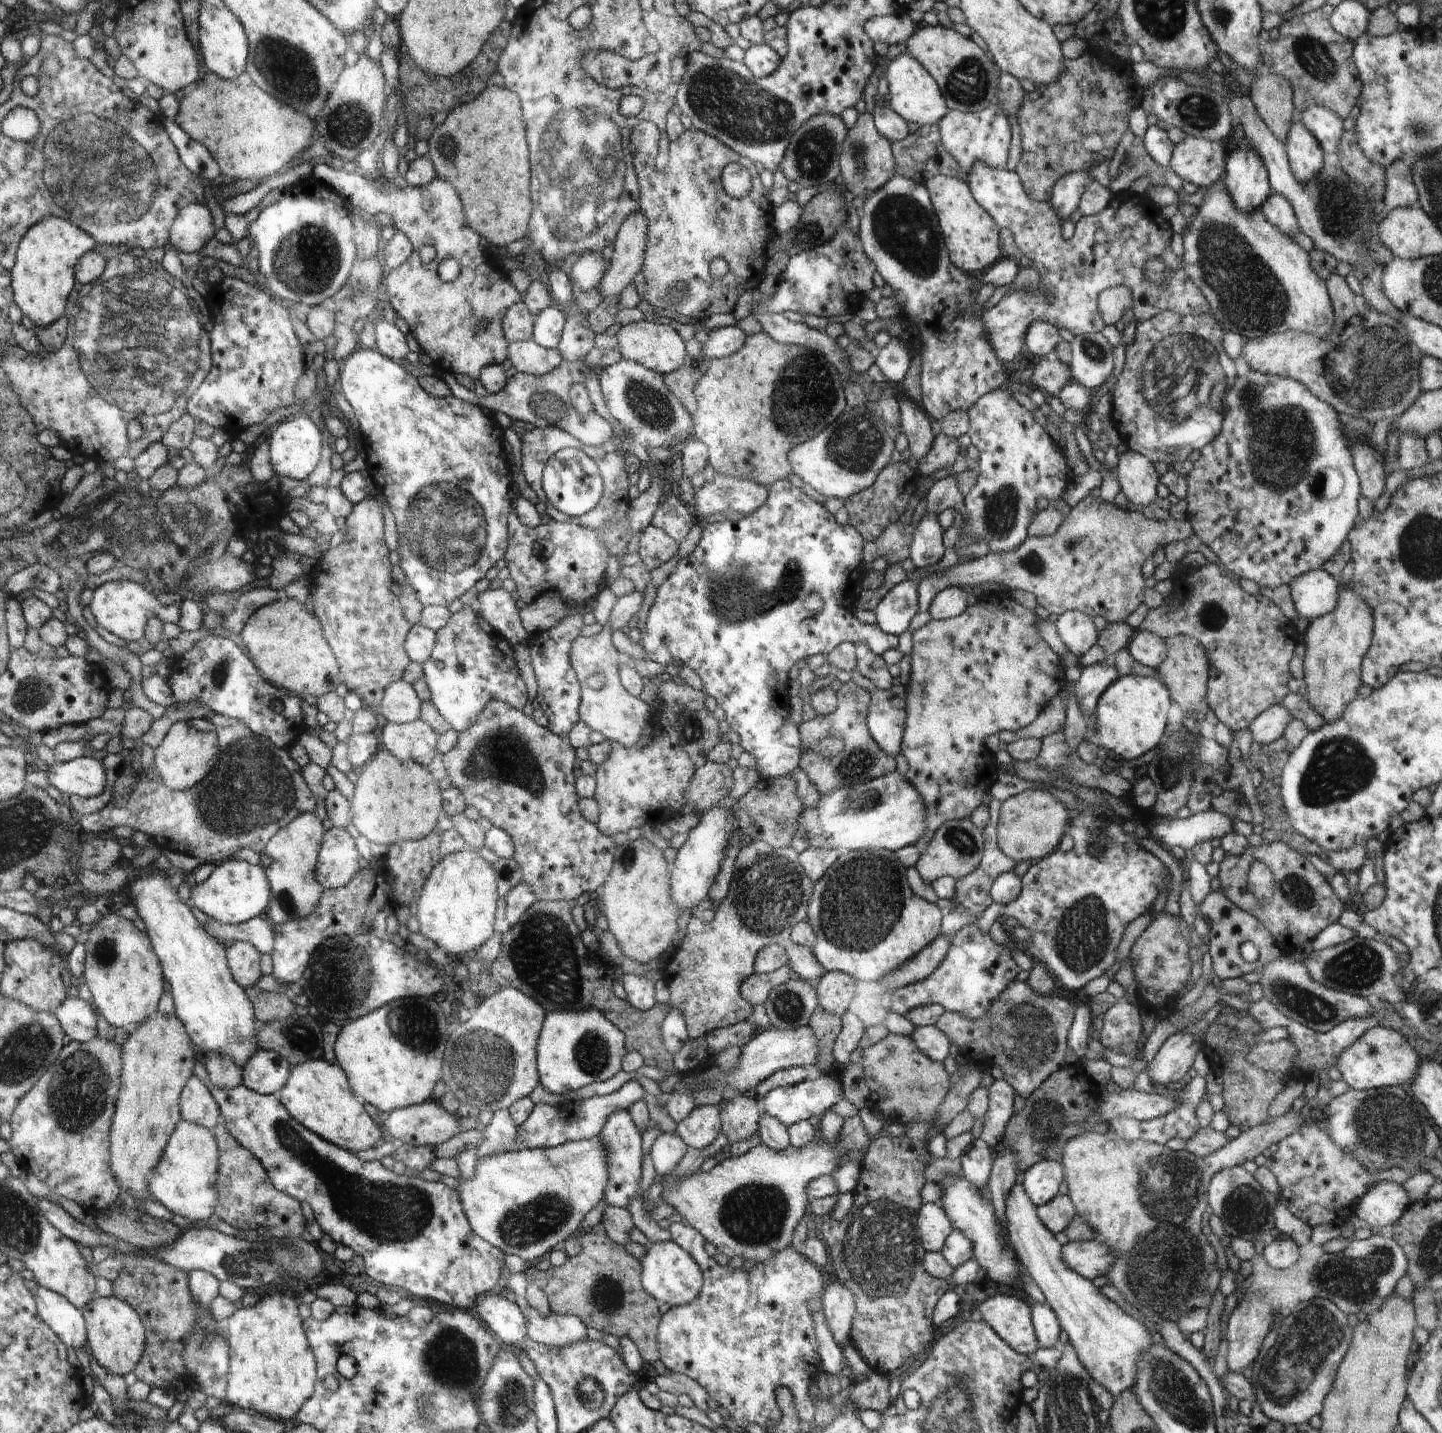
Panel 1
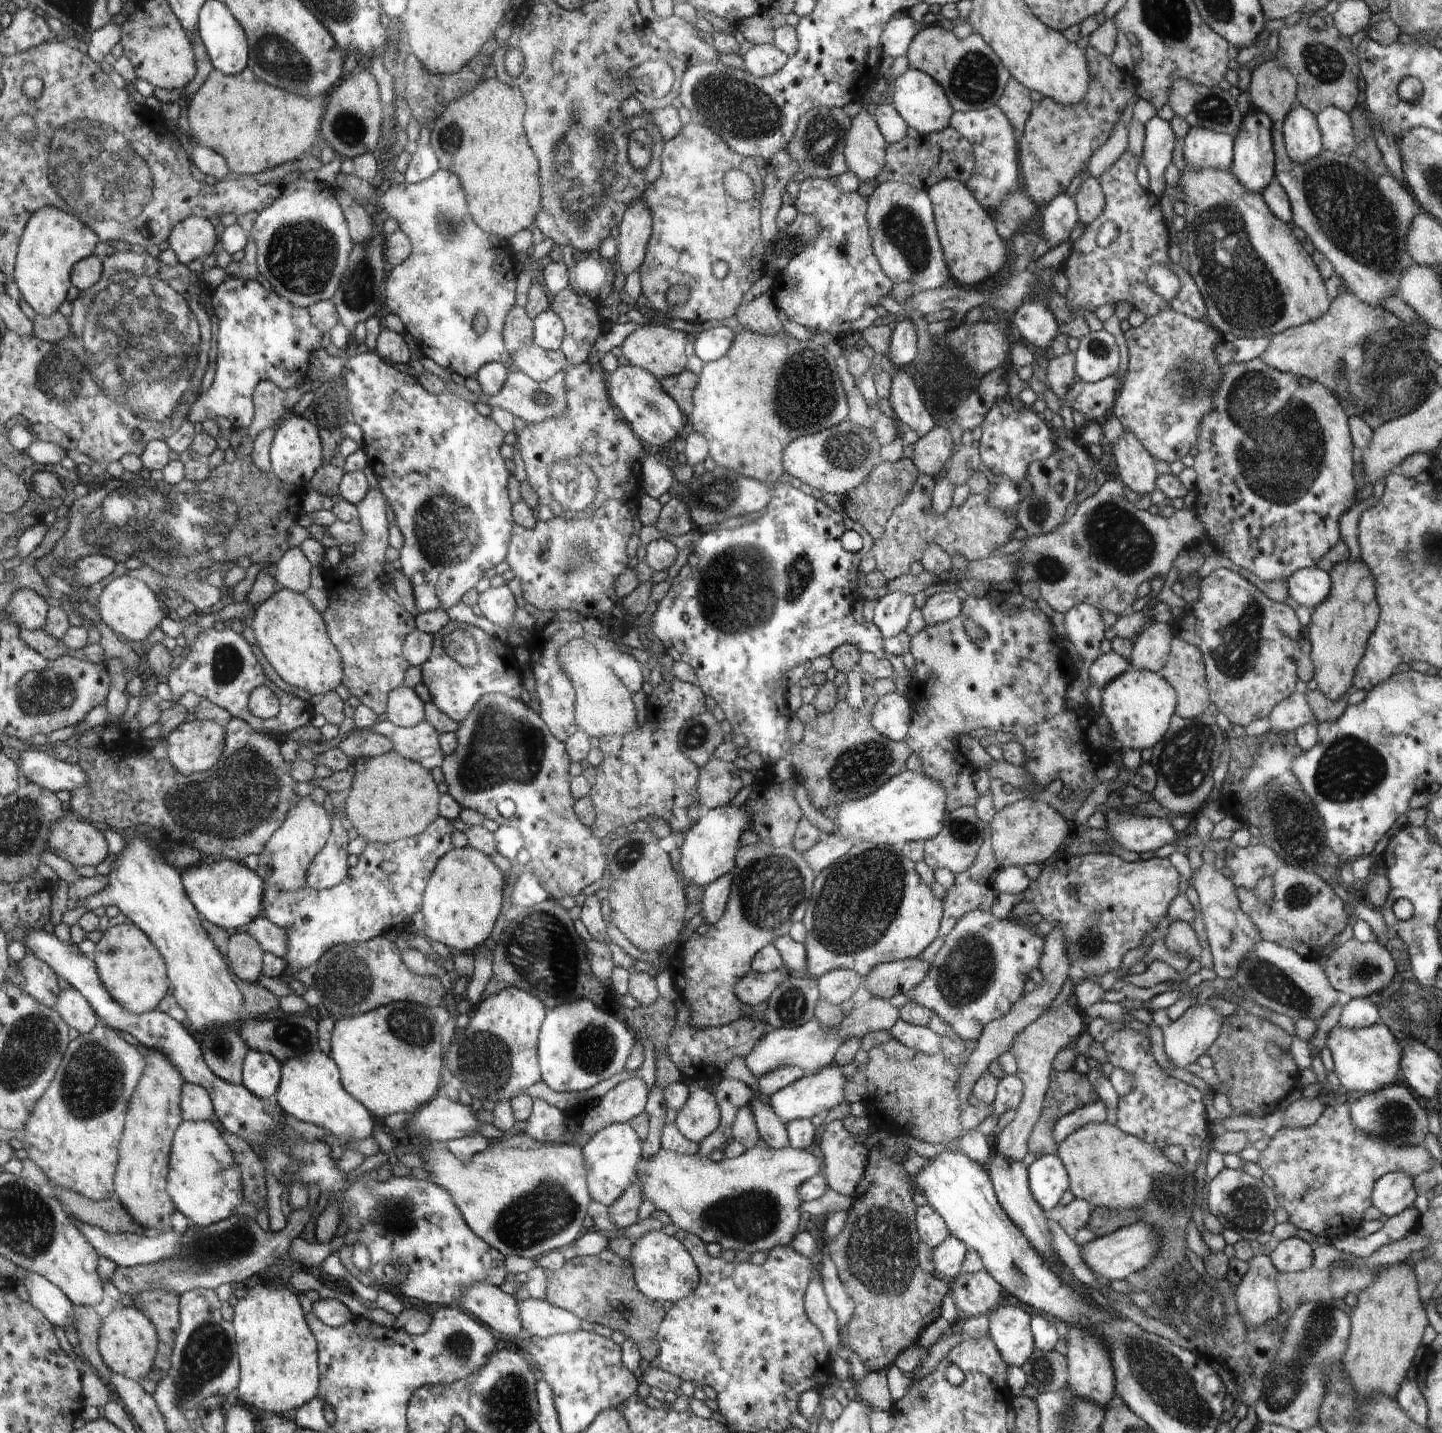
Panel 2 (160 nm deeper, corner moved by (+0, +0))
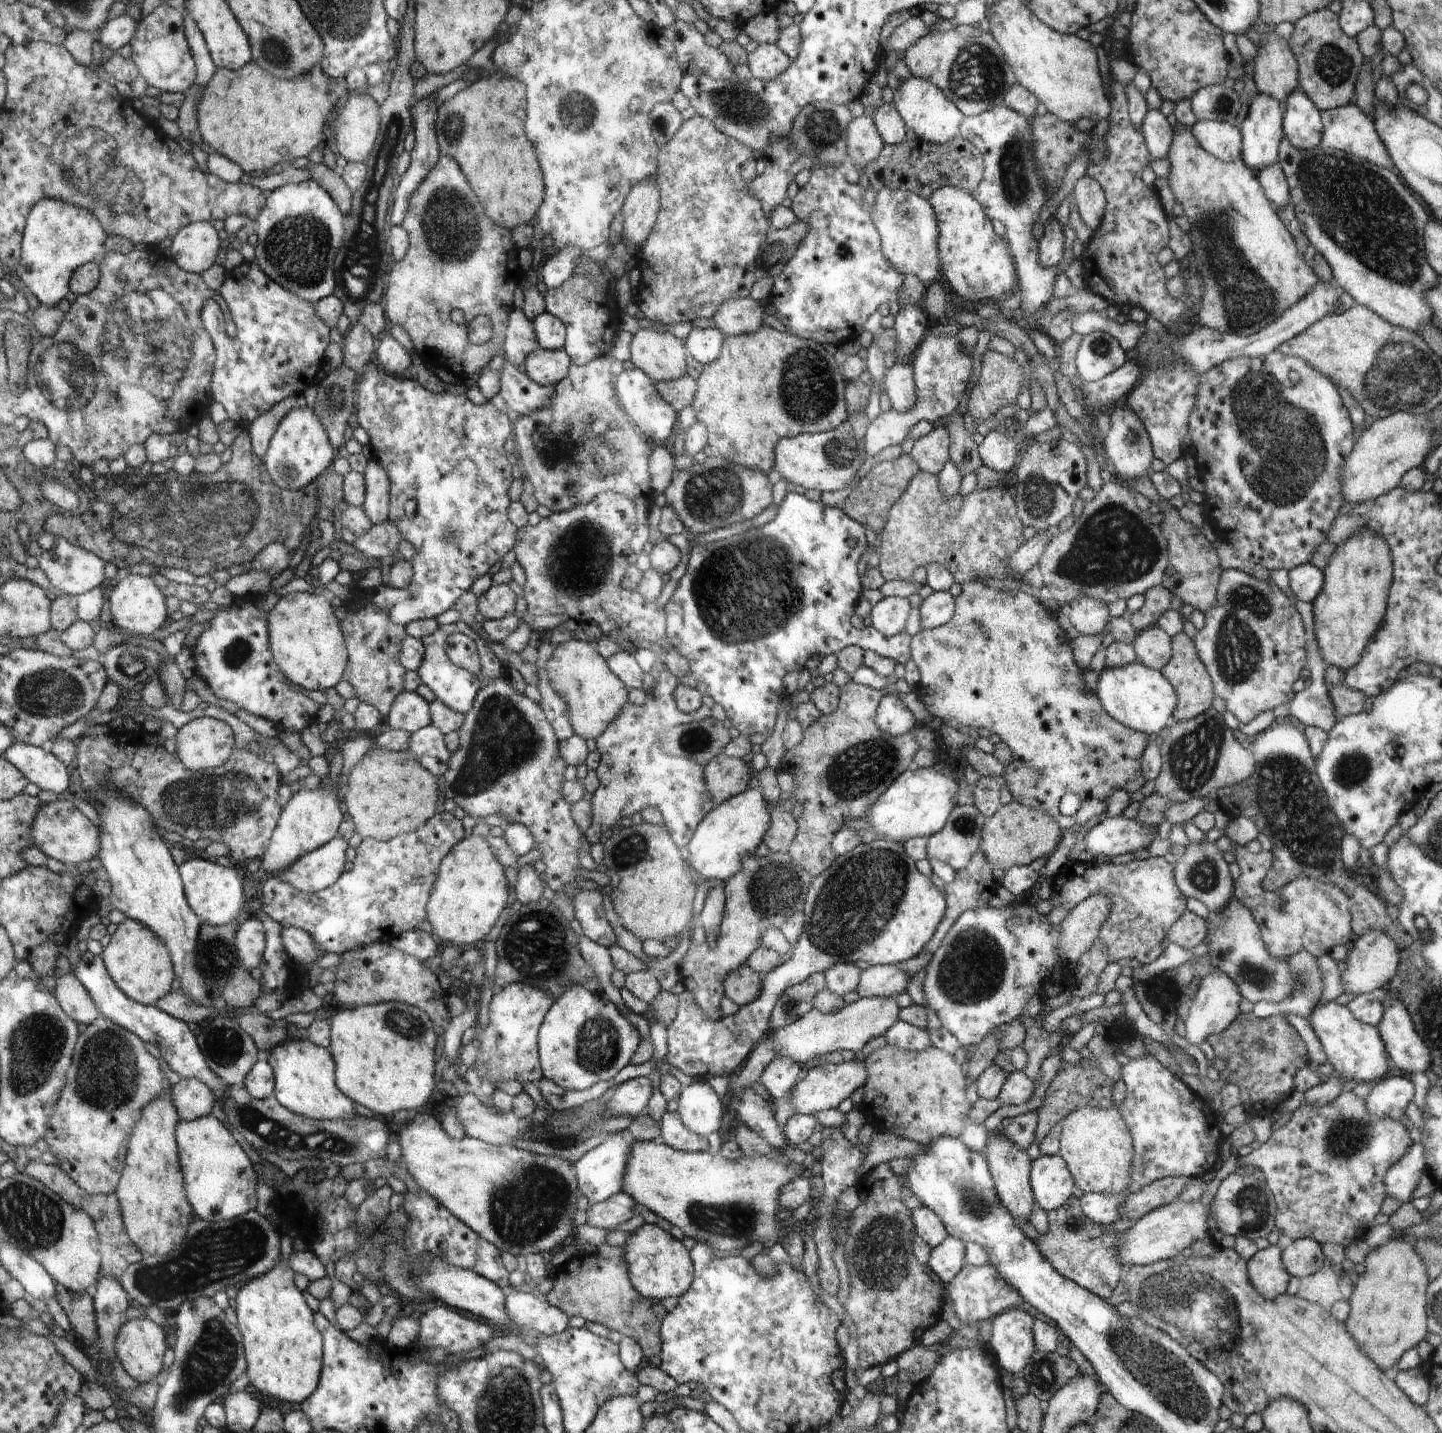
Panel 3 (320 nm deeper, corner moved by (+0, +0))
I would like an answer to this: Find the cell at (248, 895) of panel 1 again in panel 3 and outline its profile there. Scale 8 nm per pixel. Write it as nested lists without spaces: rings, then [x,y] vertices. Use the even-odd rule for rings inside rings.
[[[190,858],[187,862],[184,861],[180,865],[180,870],[187,891],[187,901],[204,922],[214,926],[228,925],[240,914],[244,906],[244,890],[242,890],[244,886],[234,870],[212,864],[212,860],[202,858]]]

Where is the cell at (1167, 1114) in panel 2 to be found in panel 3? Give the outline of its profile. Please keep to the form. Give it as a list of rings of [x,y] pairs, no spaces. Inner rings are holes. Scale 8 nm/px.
[[[1155,1057],[1132,1059],[1126,1066],[1122,1065],[1123,1081],[1126,1084],[1126,1097],[1119,1108],[1133,1138],[1133,1161],[1131,1164],[1131,1181],[1127,1189],[1116,1194],[1084,1193],[1079,1202],[1083,1213],[1092,1222],[1110,1225],[1121,1216],[1121,1205],[1134,1193],[1145,1186],[1166,1177],[1201,1178],[1212,1171],[1220,1160],[1220,1147],[1224,1141],[1221,1129],[1212,1128],[1210,1118],[1214,1118],[1213,1109],[1208,1102],[1188,1087],[1177,1075],[1170,1073]]]

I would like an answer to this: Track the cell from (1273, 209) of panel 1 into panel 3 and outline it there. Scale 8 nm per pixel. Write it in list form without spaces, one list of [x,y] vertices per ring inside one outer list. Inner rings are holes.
[[[1278,160],[1260,169],[1256,175],[1265,195],[1276,210],[1290,202],[1289,186]]]

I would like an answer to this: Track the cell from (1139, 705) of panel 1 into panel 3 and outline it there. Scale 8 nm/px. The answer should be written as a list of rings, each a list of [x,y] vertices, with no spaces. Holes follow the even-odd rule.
[[[1138,661],[1118,668],[1104,668],[1094,691],[1110,717],[1147,736],[1160,733],[1172,722],[1171,716],[1177,705],[1177,694],[1169,679]]]

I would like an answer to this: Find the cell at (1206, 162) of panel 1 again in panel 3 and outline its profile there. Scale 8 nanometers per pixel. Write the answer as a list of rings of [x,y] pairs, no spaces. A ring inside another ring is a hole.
[[[1202,119],[1192,125],[1191,131],[1209,155],[1224,162],[1241,159],[1242,135],[1237,125]]]

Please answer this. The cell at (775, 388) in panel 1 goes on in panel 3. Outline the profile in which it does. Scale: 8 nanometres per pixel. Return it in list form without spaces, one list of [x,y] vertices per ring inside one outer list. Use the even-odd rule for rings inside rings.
[[[765,324],[752,334],[726,335],[724,337],[720,356],[716,360],[705,364],[699,376],[698,392],[695,394],[693,409],[697,420],[706,425],[708,431],[707,444],[711,446],[715,453],[728,459],[731,463],[736,463],[752,470],[761,470],[763,473],[767,473],[772,468],[772,462],[775,462],[774,446],[776,446],[778,440],[782,440],[784,437],[796,437],[796,434],[799,435],[800,433],[814,434],[837,429],[848,418],[849,411],[846,410],[846,402],[844,402],[842,370],[834,362],[834,356],[828,354],[823,345],[816,344],[816,341],[812,339],[801,339],[787,332],[776,331]]]

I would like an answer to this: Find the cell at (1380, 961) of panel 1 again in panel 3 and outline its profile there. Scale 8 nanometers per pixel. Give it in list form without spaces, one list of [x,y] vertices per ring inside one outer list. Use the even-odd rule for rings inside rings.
[[[1372,929],[1362,936],[1355,937],[1353,947],[1348,950],[1348,956],[1345,960],[1346,974],[1344,976],[1341,974],[1345,992],[1353,992],[1356,996],[1360,993],[1372,993],[1380,990],[1396,974],[1400,956],[1396,943],[1384,931]]]

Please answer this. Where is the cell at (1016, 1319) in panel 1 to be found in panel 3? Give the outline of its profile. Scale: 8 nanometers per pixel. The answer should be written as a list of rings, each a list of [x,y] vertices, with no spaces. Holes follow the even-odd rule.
[[[1010,1309],[991,1322],[991,1350],[1008,1374],[1022,1373],[1035,1354],[1032,1317],[1028,1312]]]

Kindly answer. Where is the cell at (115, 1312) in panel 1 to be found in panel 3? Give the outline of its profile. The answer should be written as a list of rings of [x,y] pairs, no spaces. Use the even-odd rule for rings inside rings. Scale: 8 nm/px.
[[[147,1318],[128,1320],[117,1336],[117,1349],[126,1370],[139,1382],[149,1383],[164,1370],[164,1358],[171,1346],[170,1334],[160,1324]]]

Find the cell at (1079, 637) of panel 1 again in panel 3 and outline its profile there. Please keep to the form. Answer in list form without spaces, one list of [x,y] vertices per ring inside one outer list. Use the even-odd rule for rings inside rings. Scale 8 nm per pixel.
[[[1080,595],[1070,602],[1070,622],[1081,635],[1100,635],[1110,620],[1107,603]]]

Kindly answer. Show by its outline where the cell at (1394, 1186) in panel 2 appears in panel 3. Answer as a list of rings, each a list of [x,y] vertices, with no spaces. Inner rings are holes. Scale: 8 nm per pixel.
[[[1412,1143],[1407,1153],[1395,1162],[1384,1176],[1387,1196],[1400,1202],[1411,1202],[1411,1192],[1426,1172],[1425,1150],[1420,1143]]]

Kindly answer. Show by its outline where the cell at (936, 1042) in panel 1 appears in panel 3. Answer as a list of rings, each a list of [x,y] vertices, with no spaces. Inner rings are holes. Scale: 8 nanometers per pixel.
[[[904,1021],[895,1022],[883,1037],[888,1045],[907,1051],[921,1051],[932,1045],[927,1029],[912,1026]]]

